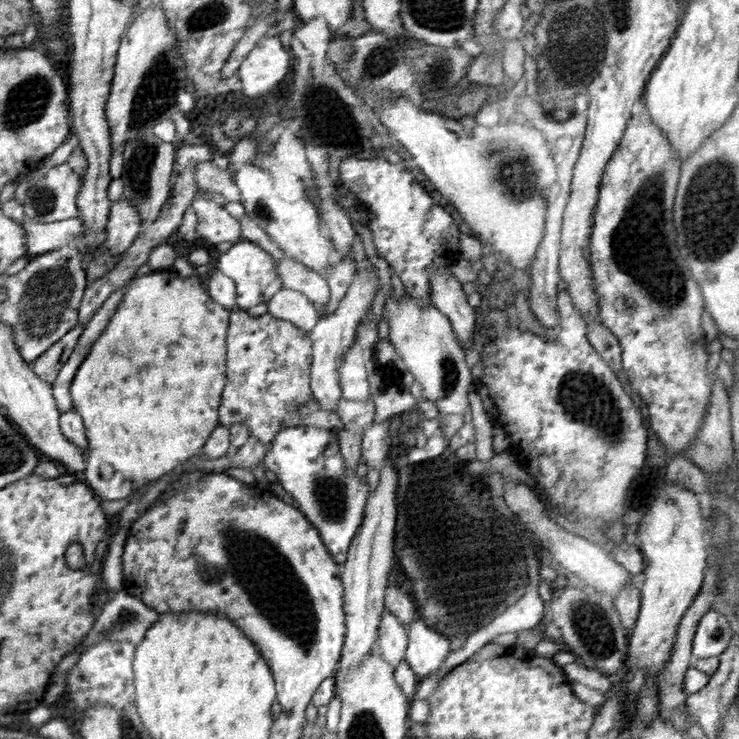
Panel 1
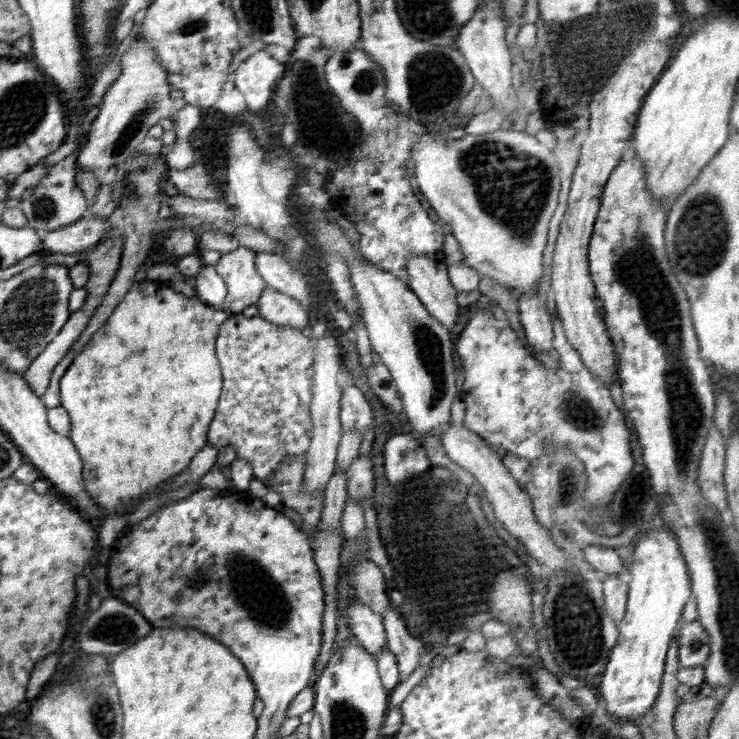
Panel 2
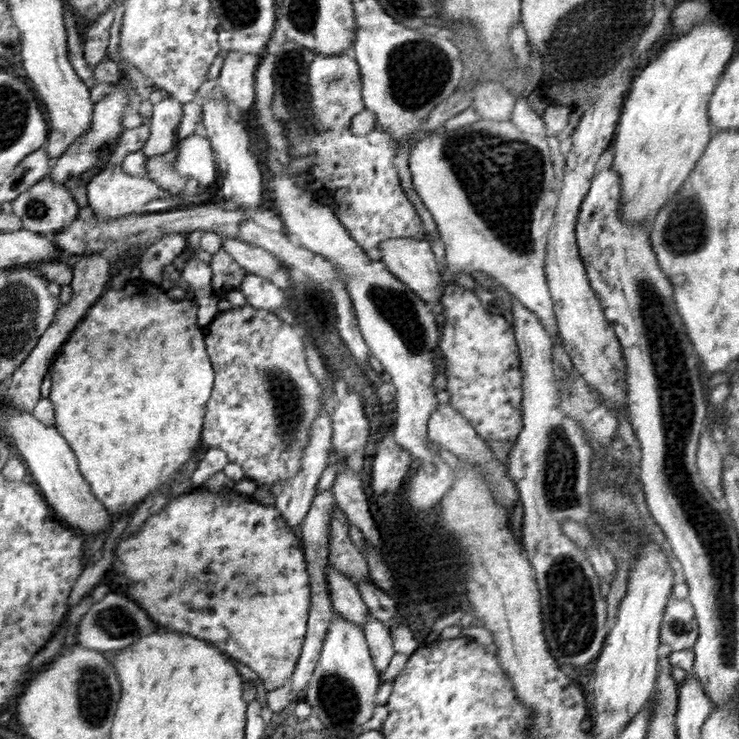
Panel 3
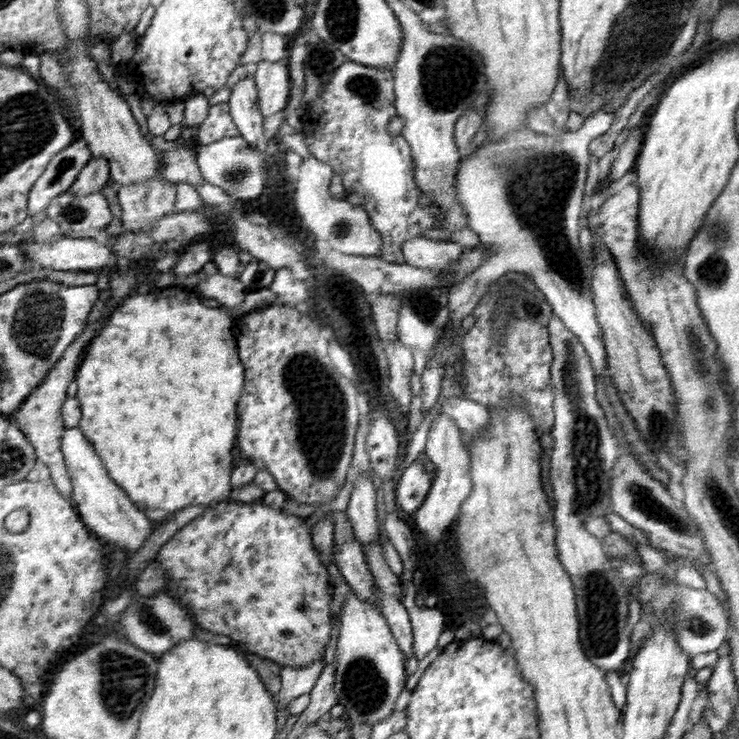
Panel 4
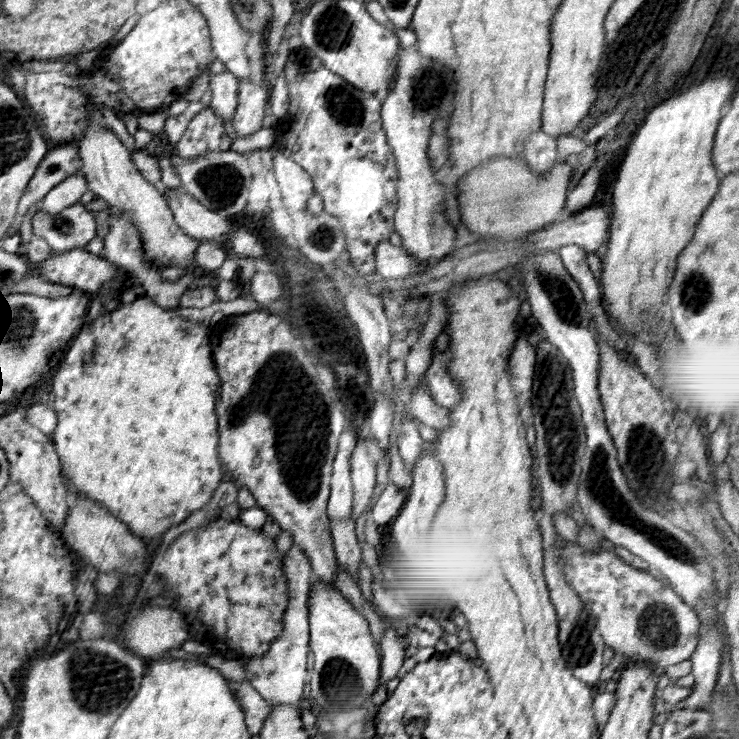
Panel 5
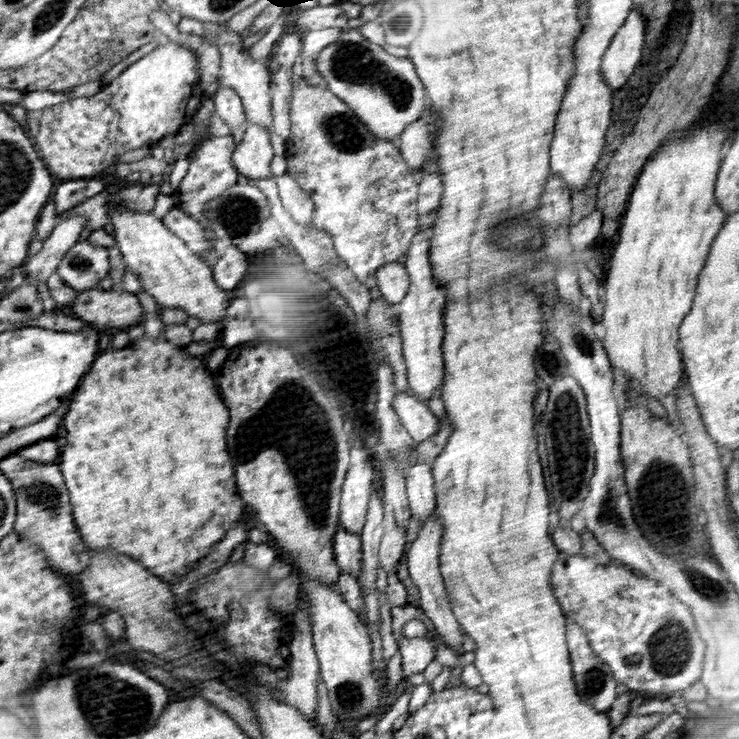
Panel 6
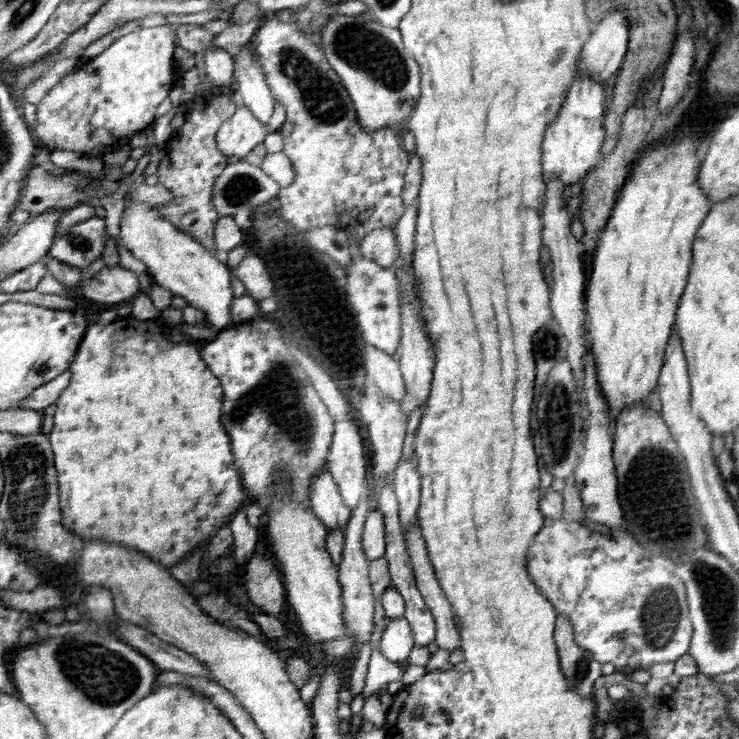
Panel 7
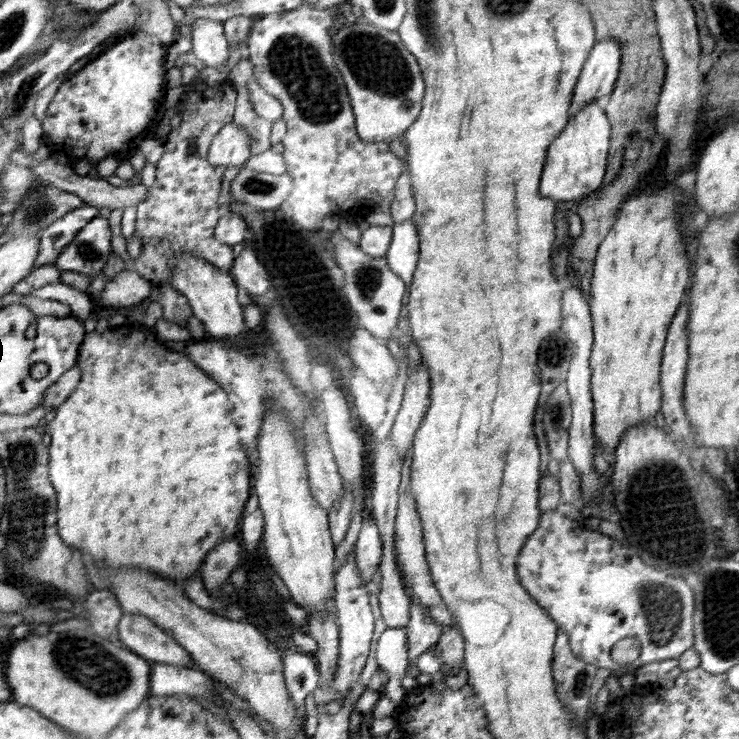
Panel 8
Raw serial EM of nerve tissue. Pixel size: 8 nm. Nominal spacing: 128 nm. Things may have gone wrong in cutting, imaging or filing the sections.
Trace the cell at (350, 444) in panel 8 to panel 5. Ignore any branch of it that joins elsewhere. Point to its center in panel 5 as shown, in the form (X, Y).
(340, 507)

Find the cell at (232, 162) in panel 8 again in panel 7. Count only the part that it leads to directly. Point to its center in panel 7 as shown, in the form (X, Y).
(238, 136)

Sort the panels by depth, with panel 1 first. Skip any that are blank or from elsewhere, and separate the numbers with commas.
1, 2, 3, 4, 5, 6, 7, 8

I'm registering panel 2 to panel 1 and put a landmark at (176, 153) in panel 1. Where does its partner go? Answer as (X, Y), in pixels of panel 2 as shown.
(170, 157)

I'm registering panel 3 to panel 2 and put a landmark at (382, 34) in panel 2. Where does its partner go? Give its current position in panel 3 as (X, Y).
(366, 24)

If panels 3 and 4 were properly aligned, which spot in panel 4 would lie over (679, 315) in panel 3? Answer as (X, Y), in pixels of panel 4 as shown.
(711, 318)

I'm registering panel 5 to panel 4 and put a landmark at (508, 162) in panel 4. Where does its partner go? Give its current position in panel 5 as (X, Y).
(490, 172)

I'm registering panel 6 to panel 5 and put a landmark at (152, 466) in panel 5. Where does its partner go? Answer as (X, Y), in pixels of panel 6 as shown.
(163, 495)

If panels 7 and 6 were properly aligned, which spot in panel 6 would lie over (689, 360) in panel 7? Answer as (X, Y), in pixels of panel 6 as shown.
(699, 384)

